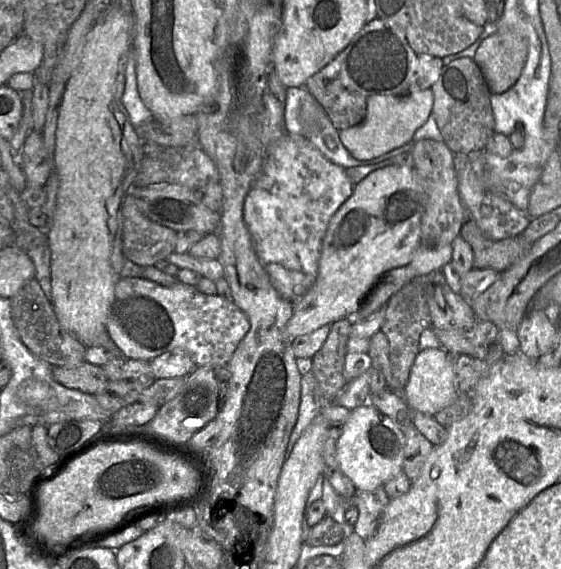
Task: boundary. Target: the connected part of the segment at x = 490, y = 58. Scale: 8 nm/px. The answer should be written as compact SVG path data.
M516 31L496 32L485 38L474 55L491 94L502 94L518 80L527 57L527 42Z

